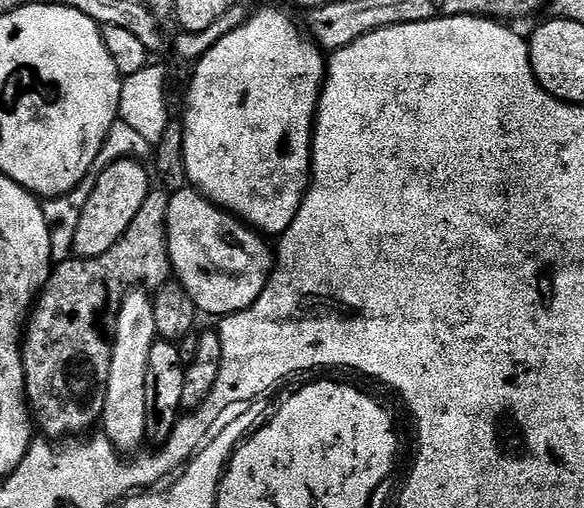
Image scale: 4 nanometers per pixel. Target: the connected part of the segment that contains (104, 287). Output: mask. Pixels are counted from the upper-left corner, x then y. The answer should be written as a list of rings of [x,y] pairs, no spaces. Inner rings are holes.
[[[149,190],[146,202],[142,202],[134,222],[126,226],[126,234],[98,258],[73,258],[59,261],[53,267],[51,276],[44,283],[39,297],[31,309],[26,331],[22,336],[24,353],[24,391],[28,394],[28,407],[35,427],[40,428],[48,438],[76,438],[101,423],[106,402],[106,382],[110,372],[112,345],[100,329],[100,319],[108,307],[119,305],[124,295],[133,286],[157,290],[168,283],[173,275],[172,263],[168,257],[168,231],[166,214],[170,210],[169,193],[164,190]]]

